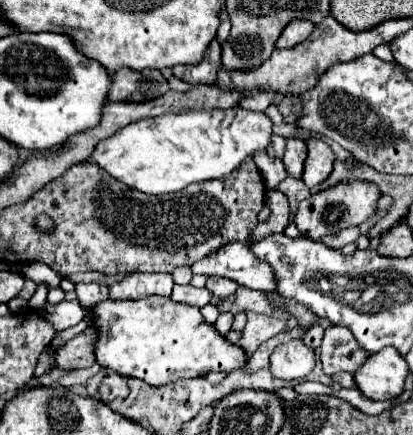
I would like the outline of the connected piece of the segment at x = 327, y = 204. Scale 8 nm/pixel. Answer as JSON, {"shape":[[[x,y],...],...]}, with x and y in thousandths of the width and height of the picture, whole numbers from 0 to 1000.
{"shape":[[[826,414],[821,423],[777,437],[743,455],[738,464],[724,469],[719,492],[714,492],[714,520],[719,529],[753,547],[753,552],[777,552],[782,543],[816,538],[826,524],[850,524],[850,520],[874,520],[889,501],[898,501],[913,487],[913,460],[923,455],[923,441],[913,441],[908,423],[893,423],[884,414]]]}

